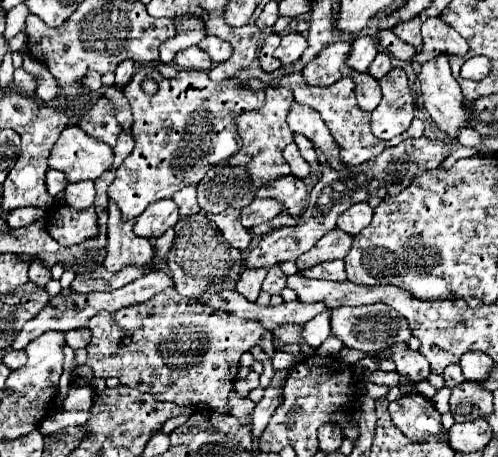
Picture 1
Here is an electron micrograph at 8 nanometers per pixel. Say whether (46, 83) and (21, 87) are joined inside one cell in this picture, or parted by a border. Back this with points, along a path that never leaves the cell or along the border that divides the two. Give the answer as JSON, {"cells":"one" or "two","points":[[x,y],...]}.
{"cells":"two","points":[[22,67],[23,69],[25,69],[25,71],[27,71],[27,73],[33,74],[37,81],[37,87],[33,96]]}

